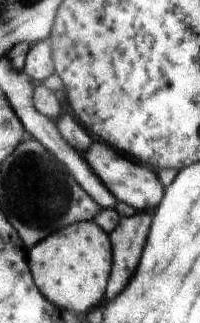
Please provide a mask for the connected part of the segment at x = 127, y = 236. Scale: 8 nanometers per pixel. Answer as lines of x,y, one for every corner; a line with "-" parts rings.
147,212
119,218
117,228
109,234
111,248
115,248
115,268
111,268
111,284
107,284
107,302
111,302
125,288
131,272
135,270
149,230
149,220

